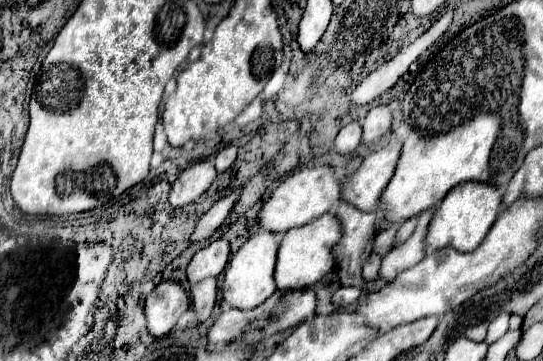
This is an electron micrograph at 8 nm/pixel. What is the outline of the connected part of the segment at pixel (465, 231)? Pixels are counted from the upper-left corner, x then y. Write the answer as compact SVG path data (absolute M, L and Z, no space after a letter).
M465 181L457 185L457 189L447 193L445 201L441 201L441 205L435 209L427 233L427 251L443 249L443 247L455 247L457 251L477 249L477 245L481 245L485 235L489 233L489 227L497 219L501 203L503 203L501 187L481 181Z

